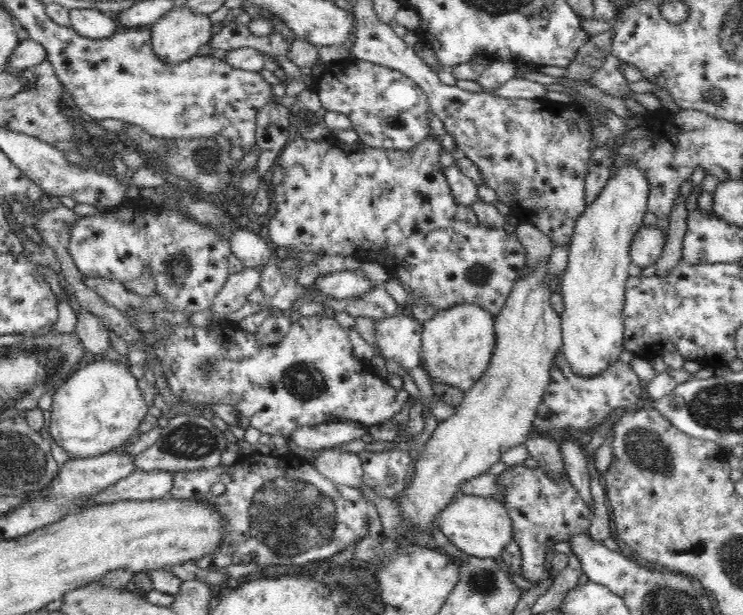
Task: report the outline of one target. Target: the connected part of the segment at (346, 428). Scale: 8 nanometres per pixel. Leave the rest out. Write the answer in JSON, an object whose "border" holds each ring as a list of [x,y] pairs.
{"border":[[[330,422],[318,426],[301,427],[292,432],[292,445],[308,450],[322,451],[338,447],[340,444],[358,440],[369,432],[364,424],[356,422]]]}

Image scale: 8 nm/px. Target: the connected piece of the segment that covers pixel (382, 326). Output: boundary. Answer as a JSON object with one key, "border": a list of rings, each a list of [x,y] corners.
{"border":[[[401,312],[376,320],[375,342],[380,348],[383,358],[394,360],[407,371],[421,365],[423,325],[414,317],[402,315]]]}

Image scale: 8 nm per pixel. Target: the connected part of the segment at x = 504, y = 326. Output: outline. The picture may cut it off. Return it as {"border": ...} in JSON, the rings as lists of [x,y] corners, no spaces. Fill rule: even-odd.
{"border":[[[548,262],[516,279],[504,306],[494,316],[496,340],[486,372],[467,390],[454,414],[437,424],[420,452],[411,485],[396,494],[402,517],[409,526],[416,526],[417,534],[433,534],[439,512],[462,496],[459,486],[502,462],[504,452],[525,444],[533,431],[537,408],[550,384],[552,362],[563,345],[561,318],[550,304],[550,286]]]}

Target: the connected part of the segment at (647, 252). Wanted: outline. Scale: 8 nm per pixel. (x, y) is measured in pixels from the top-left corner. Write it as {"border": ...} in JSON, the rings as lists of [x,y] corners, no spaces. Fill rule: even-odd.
{"border":[[[655,225],[640,226],[630,248],[631,262],[641,269],[655,264],[662,254],[667,233],[662,233]]]}

